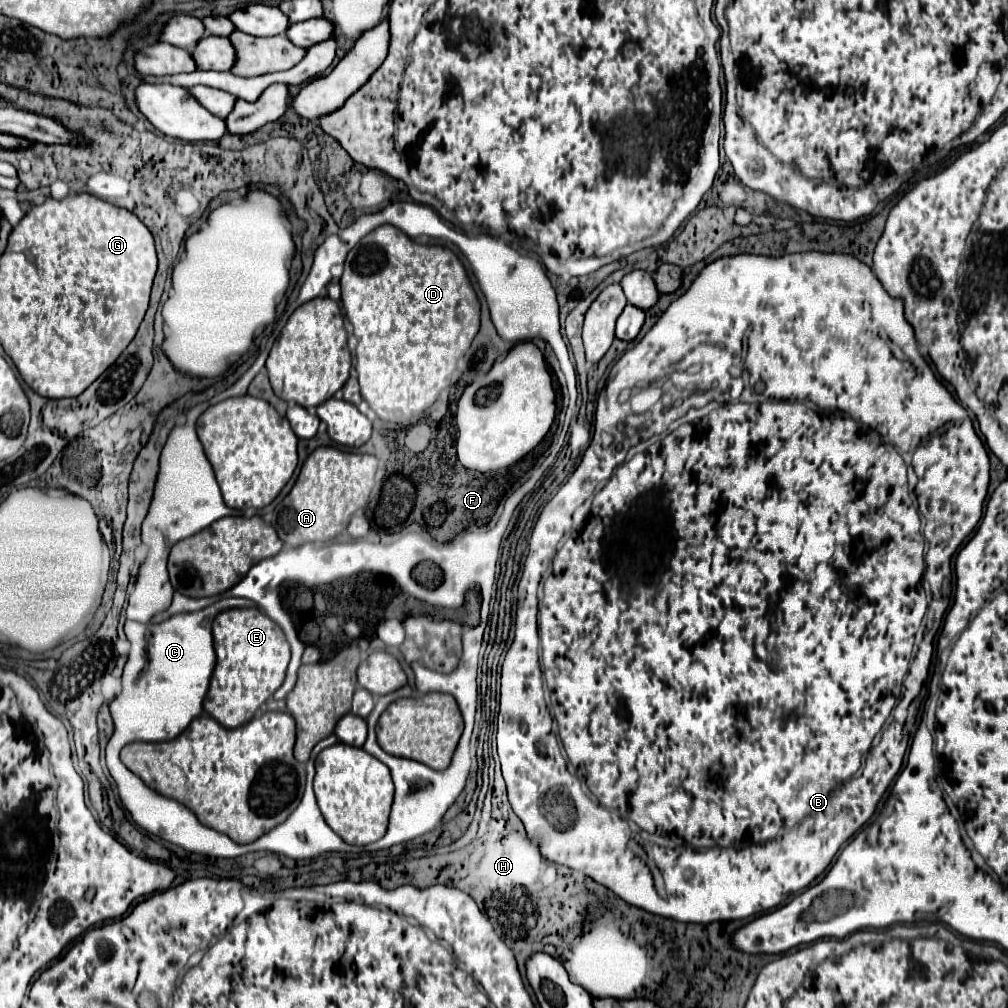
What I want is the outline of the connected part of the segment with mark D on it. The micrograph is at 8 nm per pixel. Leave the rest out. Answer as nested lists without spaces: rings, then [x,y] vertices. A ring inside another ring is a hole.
[[[393,225],[377,227],[375,231],[371,231],[367,237],[363,237],[349,251],[349,255],[345,259],[345,271],[343,271],[343,277],[341,277],[341,301],[343,301],[343,307],[345,307],[347,319],[353,323],[353,335],[357,337],[357,349],[355,349],[357,365],[355,365],[355,369],[357,369],[357,375],[359,375],[361,397],[369,403],[369,407],[377,413],[379,419],[389,421],[389,423],[405,423],[405,421],[413,419],[415,415],[423,413],[425,409],[429,409],[435,403],[439,391],[443,391],[449,385],[449,379],[455,373],[457,361],[465,355],[473,337],[479,331],[479,301],[477,301],[477,295],[475,295],[475,291],[473,291],[473,287],[467,279],[467,273],[465,273],[461,261],[449,249],[425,247],[425,245],[415,243],[411,237],[407,237],[401,229],[397,229]]]

